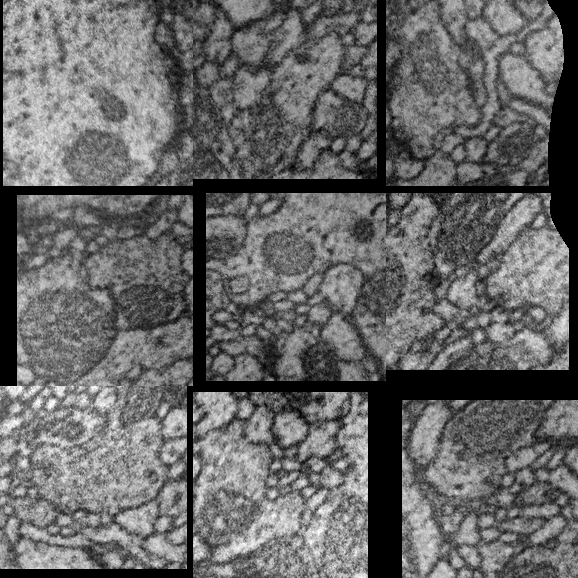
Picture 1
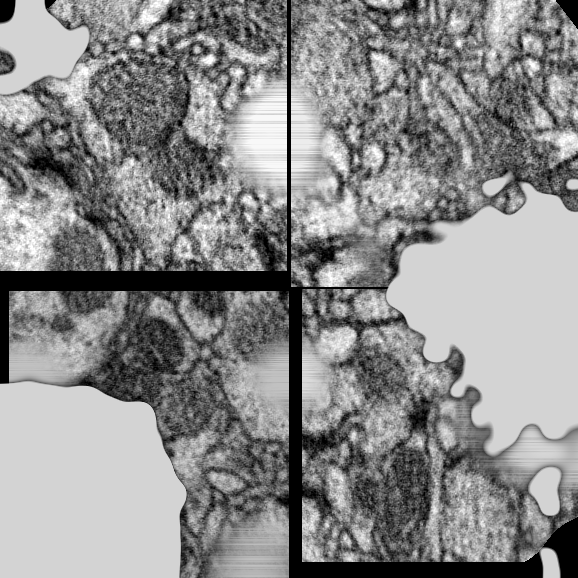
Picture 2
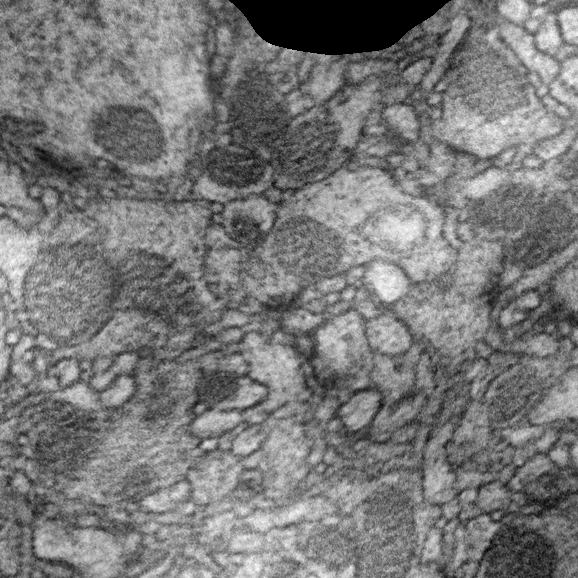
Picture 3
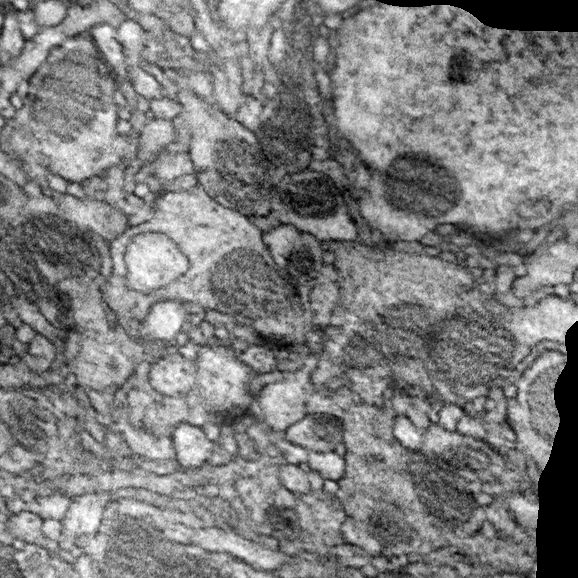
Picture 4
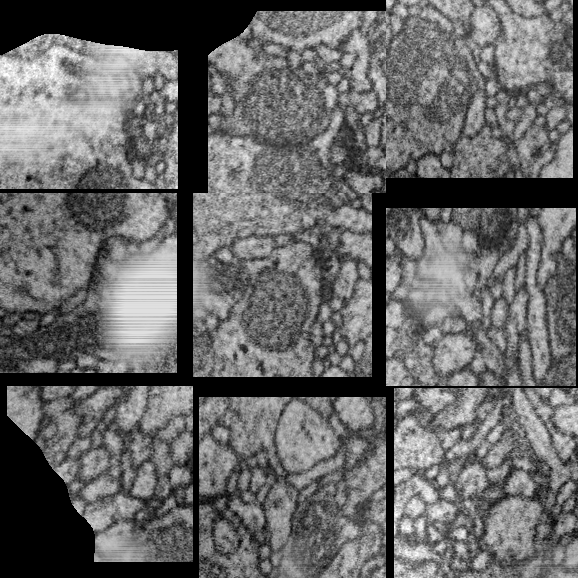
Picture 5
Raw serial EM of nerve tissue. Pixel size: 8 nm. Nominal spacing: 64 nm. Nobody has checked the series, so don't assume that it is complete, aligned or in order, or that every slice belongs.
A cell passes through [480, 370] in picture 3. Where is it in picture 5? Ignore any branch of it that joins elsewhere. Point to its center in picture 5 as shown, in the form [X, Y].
[473, 479]

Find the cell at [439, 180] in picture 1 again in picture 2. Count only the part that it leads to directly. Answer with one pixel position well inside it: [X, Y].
[339, 500]

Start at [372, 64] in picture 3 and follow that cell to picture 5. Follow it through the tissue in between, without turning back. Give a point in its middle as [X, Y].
[130, 411]

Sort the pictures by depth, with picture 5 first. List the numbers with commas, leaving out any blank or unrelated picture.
5, 4, 3, 2, 1

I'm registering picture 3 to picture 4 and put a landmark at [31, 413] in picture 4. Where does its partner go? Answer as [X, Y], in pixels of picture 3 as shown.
[511, 381]

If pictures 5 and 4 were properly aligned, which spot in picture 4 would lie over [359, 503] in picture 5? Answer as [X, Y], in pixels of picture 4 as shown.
[71, 298]

